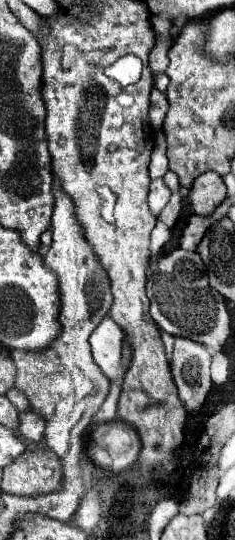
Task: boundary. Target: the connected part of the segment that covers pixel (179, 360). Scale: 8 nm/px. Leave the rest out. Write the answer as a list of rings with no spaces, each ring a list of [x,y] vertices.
[[[185,337],[175,339],[175,349],[171,357],[171,375],[179,389],[183,407],[193,413],[199,411],[213,387],[209,377],[211,353]]]

